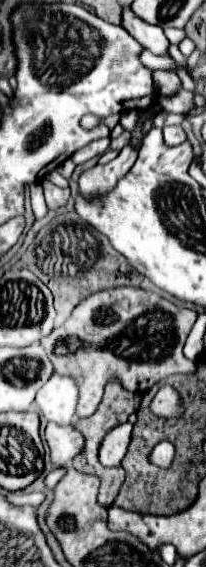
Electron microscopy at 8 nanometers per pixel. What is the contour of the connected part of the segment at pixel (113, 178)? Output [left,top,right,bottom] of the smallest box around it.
[81,144,137,198]

